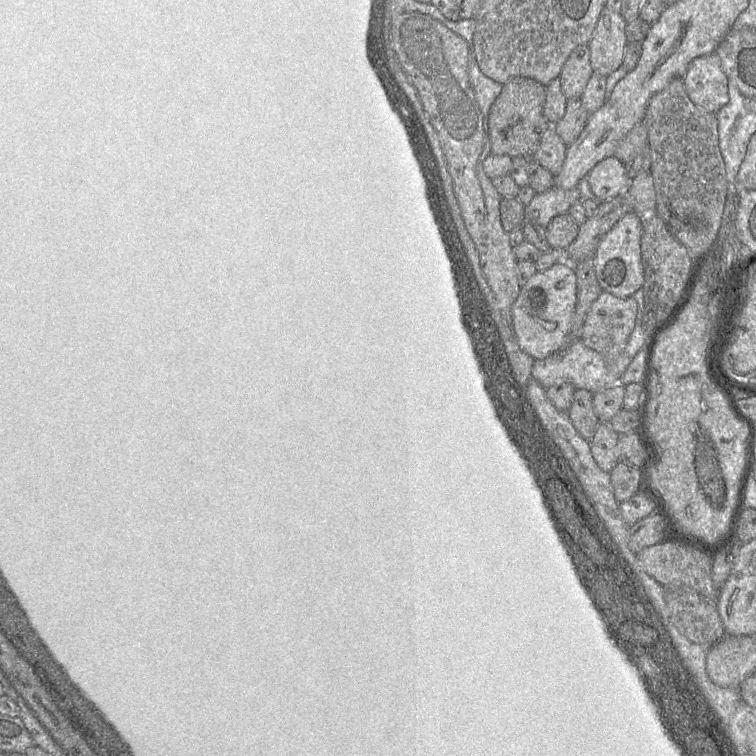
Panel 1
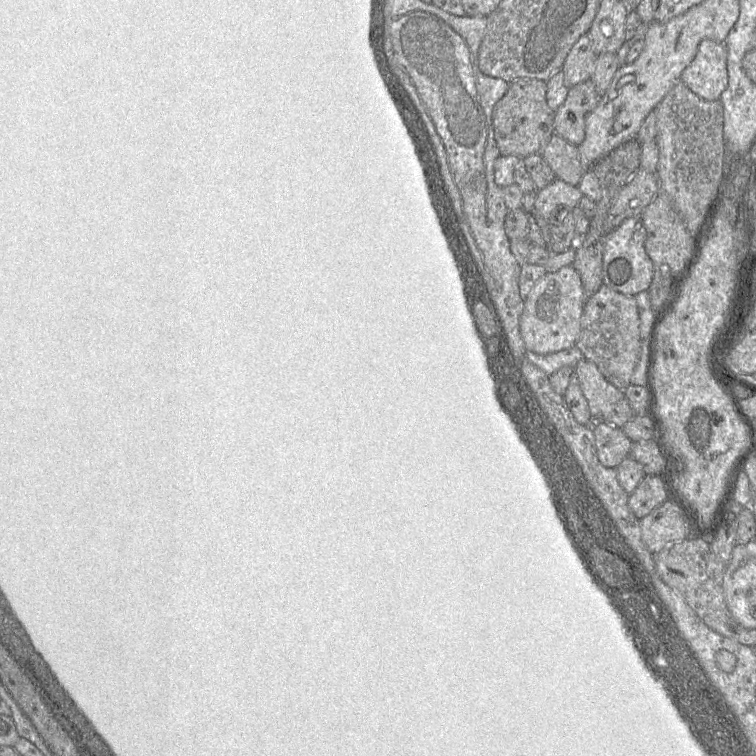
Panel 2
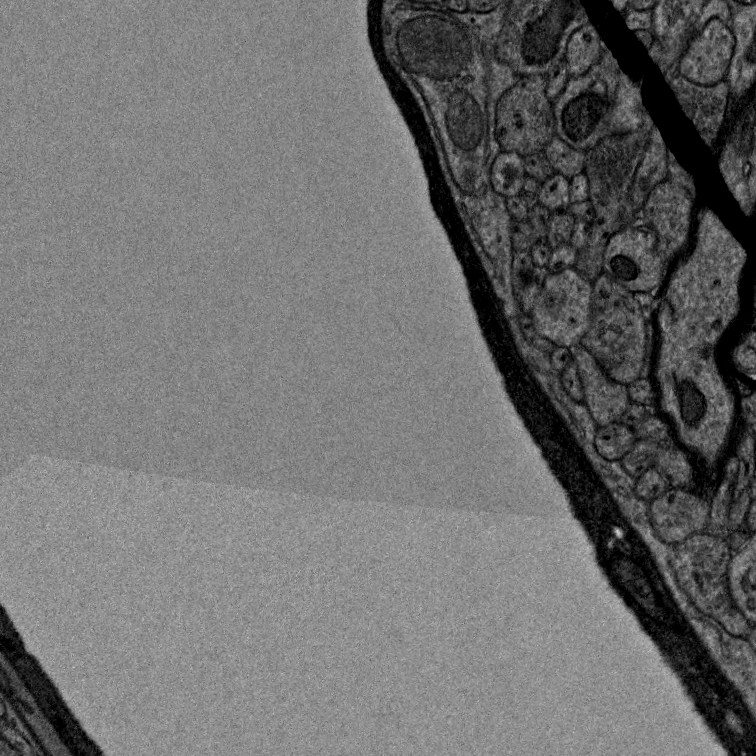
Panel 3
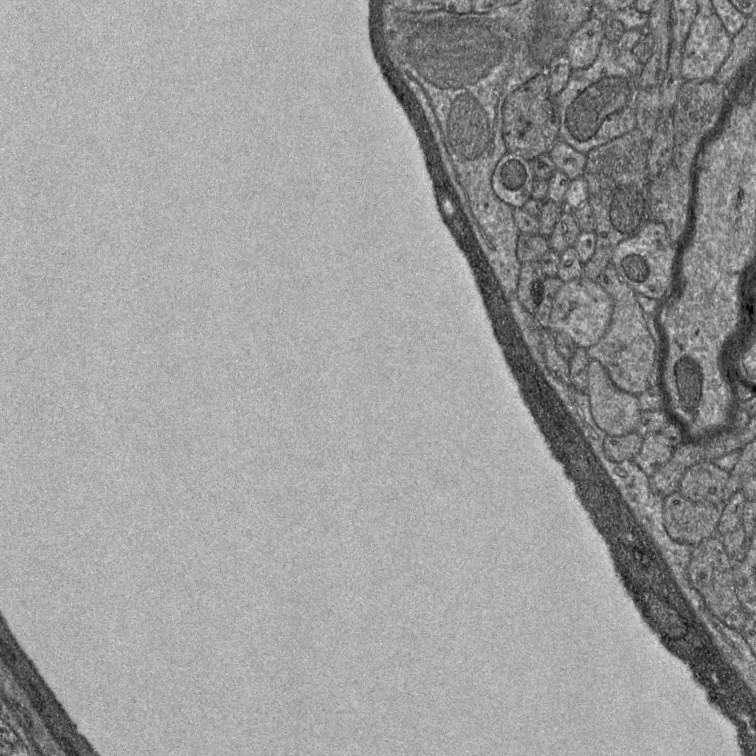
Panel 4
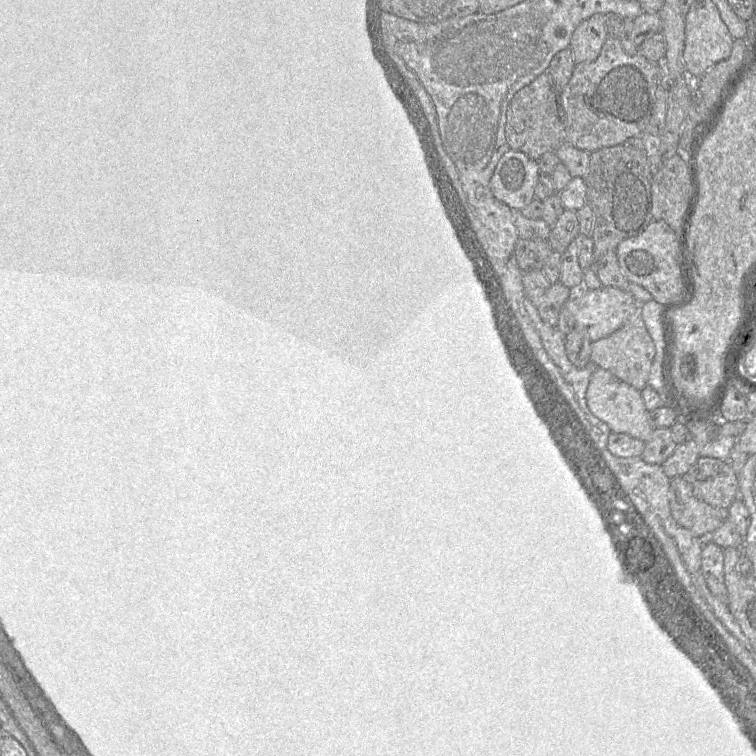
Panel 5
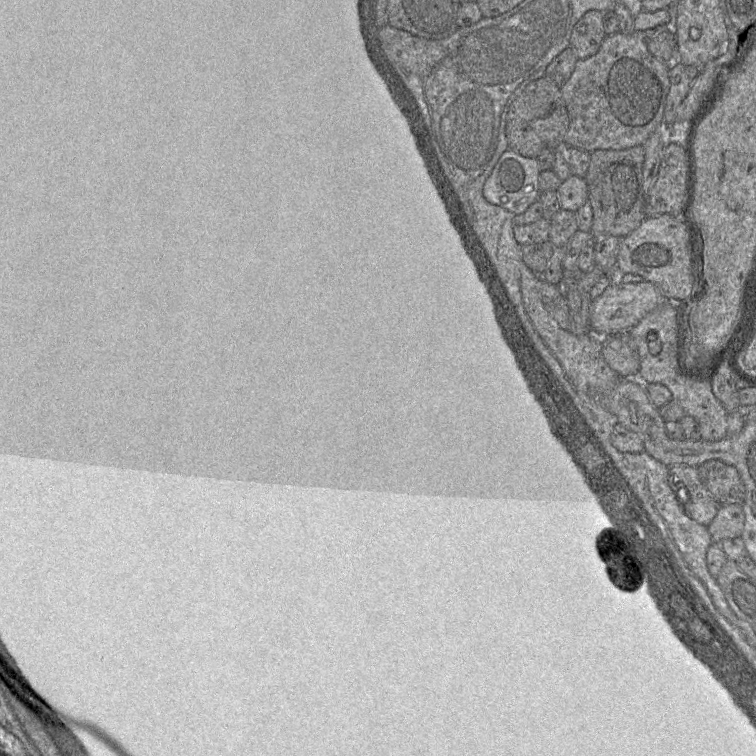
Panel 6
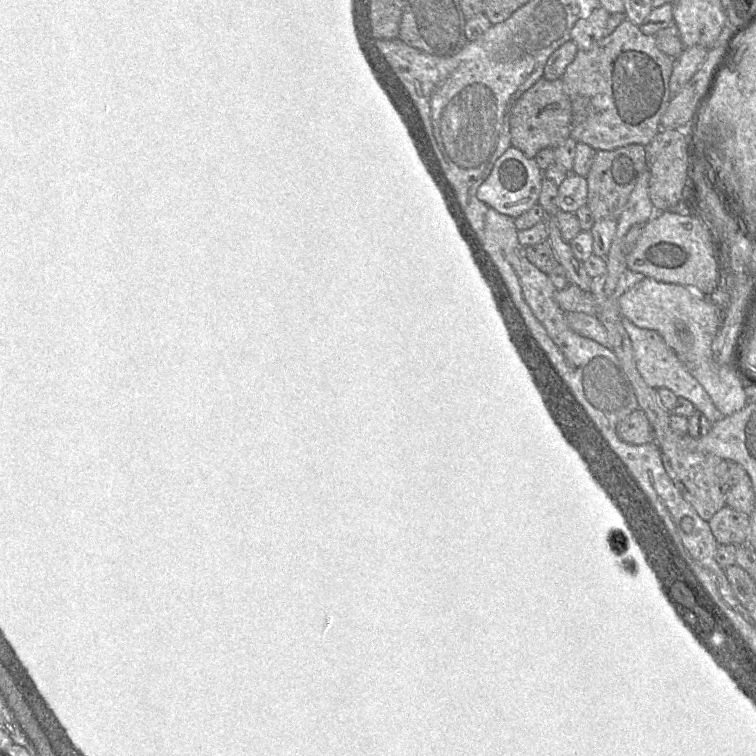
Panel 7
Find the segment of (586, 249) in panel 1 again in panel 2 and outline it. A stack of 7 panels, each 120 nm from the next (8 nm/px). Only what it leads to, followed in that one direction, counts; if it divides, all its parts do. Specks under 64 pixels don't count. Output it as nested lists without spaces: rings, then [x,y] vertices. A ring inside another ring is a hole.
[[[638,168],[614,198],[604,220],[604,233],[612,232],[626,218],[641,215],[659,192],[657,174]]]

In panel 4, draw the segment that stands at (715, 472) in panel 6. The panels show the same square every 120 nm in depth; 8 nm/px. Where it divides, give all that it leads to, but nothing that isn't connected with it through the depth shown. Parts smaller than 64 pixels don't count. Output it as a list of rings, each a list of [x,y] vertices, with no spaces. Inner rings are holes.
[[[699,462],[683,474],[678,491],[690,501],[723,505],[724,509],[723,493],[729,474],[712,462]]]

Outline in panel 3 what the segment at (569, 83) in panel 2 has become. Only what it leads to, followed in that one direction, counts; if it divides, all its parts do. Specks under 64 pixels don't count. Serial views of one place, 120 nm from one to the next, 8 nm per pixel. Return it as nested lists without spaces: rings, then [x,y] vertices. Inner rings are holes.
[[[589,24],[576,31],[570,38],[565,62],[569,77],[585,74],[595,63],[602,59],[603,40],[594,24]]]

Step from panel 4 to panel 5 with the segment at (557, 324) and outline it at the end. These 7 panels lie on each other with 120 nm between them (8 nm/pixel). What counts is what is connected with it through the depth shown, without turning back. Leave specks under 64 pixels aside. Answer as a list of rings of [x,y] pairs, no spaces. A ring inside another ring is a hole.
[[[615,287],[586,290],[579,300],[575,300],[574,327],[585,330],[592,342],[598,341],[624,326],[638,312],[638,305],[629,292]]]

